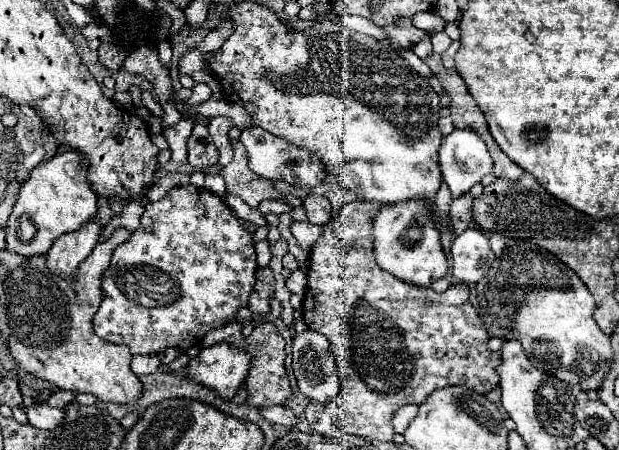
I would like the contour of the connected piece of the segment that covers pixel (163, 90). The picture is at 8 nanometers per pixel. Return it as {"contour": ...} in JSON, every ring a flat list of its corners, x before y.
{"contour":[[149,46,135,48,131,52,131,56,125,60,123,68,127,72,133,72,133,74,143,74,153,84,153,88,155,88,155,92,159,96,159,104,165,110,163,128,167,128,167,126,171,126,171,124,181,120,181,114,177,112,177,108,171,106,171,78,169,78,169,70,159,64,155,48,149,48]]}

